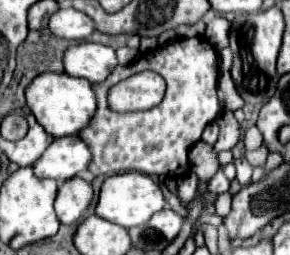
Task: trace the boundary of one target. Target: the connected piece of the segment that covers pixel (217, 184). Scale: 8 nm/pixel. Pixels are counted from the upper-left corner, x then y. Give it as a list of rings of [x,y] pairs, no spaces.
[[[222,168],[218,170],[218,174],[210,180],[210,184],[208,184],[208,192],[212,192],[212,194],[220,194],[220,192],[226,192],[226,188],[228,188],[228,180],[224,178],[224,174],[222,174]]]

